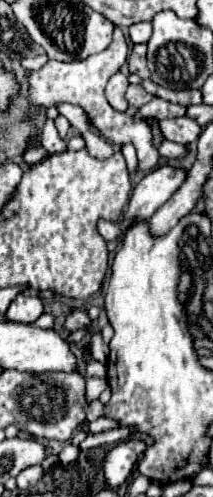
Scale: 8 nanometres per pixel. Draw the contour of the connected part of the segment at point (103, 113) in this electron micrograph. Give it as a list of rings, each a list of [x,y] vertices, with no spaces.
[[[116,26],[114,34],[112,34],[112,42],[102,54],[92,54],[86,60],[78,60],[78,62],[48,60],[48,64],[44,64],[40,70],[30,72],[28,74],[30,106],[42,108],[42,110],[52,108],[52,106],[60,106],[64,102],[82,106],[86,116],[88,116],[88,122],[98,130],[98,134],[102,138],[106,138],[110,144],[116,144],[116,146],[134,144],[136,152],[138,152],[140,170],[142,172],[150,172],[150,170],[154,170],[158,166],[158,160],[160,160],[158,150],[152,146],[150,126],[144,120],[136,122],[128,114],[116,112],[108,104],[108,100],[104,96],[104,86],[106,86],[108,78],[120,70],[120,66],[126,62],[126,58],[128,58],[128,44],[126,44],[126,38],[124,38],[122,30]]]

